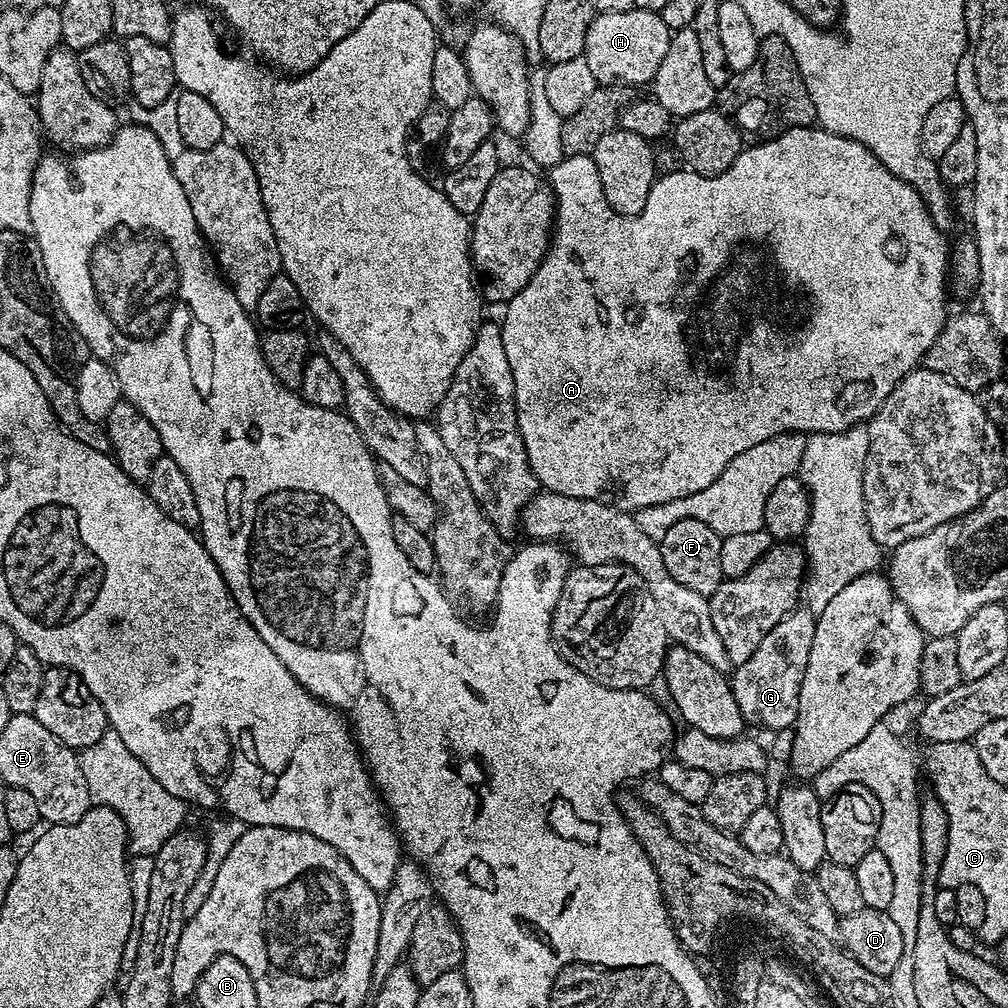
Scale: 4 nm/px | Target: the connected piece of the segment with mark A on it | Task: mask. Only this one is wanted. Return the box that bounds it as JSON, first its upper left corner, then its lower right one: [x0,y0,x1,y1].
[500,126,950,509]

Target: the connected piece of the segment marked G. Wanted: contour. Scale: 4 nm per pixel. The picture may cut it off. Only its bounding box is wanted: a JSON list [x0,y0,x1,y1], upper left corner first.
[730,607,816,729]

